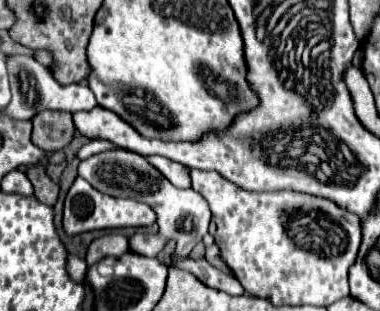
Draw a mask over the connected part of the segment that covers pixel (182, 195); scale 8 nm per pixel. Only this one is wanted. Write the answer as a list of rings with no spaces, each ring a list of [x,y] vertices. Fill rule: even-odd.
[[[112,150],[106,154],[96,154],[92,156],[92,160],[80,162],[78,174],[84,180],[88,180],[96,190],[110,196],[118,196],[118,198],[132,198],[138,202],[146,202],[158,214],[158,232],[132,236],[130,250],[144,256],[158,256],[158,252],[168,240],[176,240],[176,242],[182,242],[182,248],[186,252],[190,252],[194,244],[198,244],[208,232],[212,212],[208,208],[206,198],[192,188],[176,188],[156,168],[152,168],[142,156],[126,152],[126,150]],[[92,160],[96,160],[96,164],[92,164]],[[96,166],[118,166],[118,170],[96,170]]]

